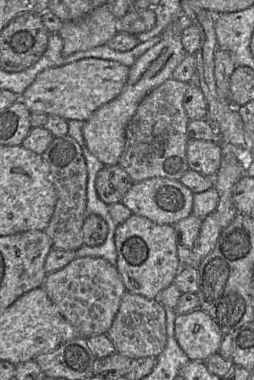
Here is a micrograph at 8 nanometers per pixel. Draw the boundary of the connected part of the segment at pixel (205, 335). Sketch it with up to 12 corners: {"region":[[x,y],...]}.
{"region":[[197,308],[175,319],[175,339],[190,361],[218,353],[223,334]]}

